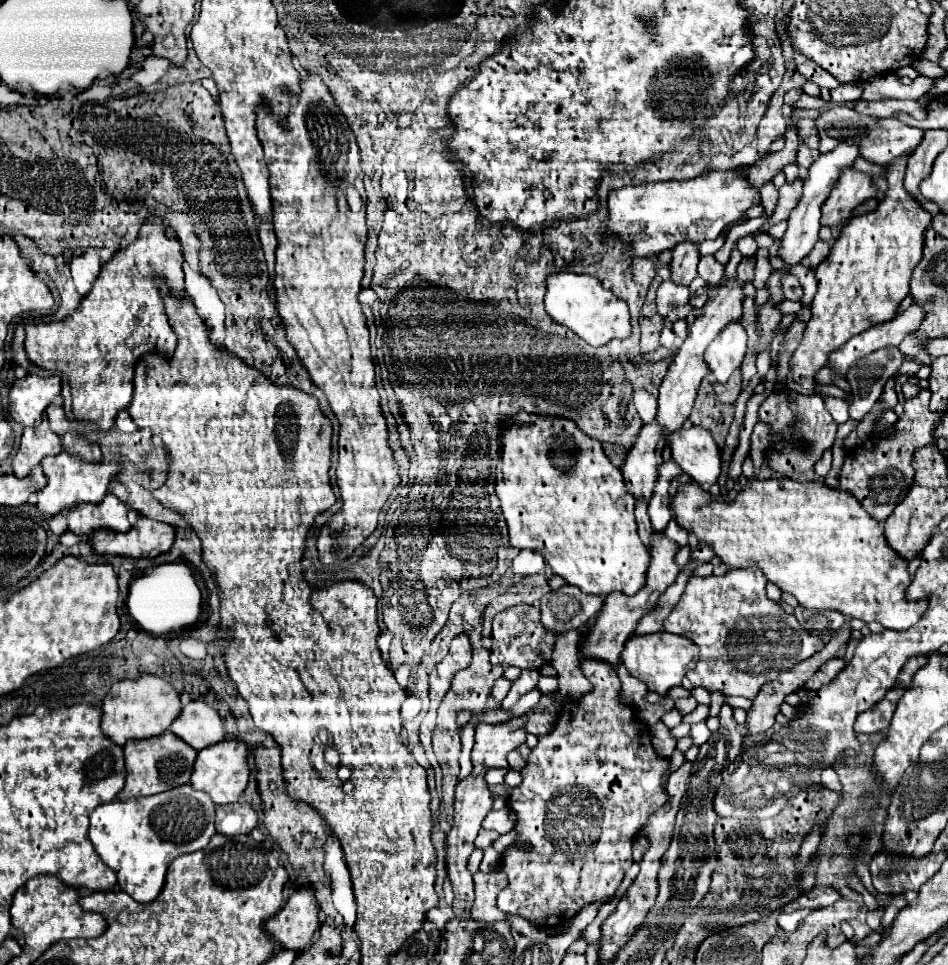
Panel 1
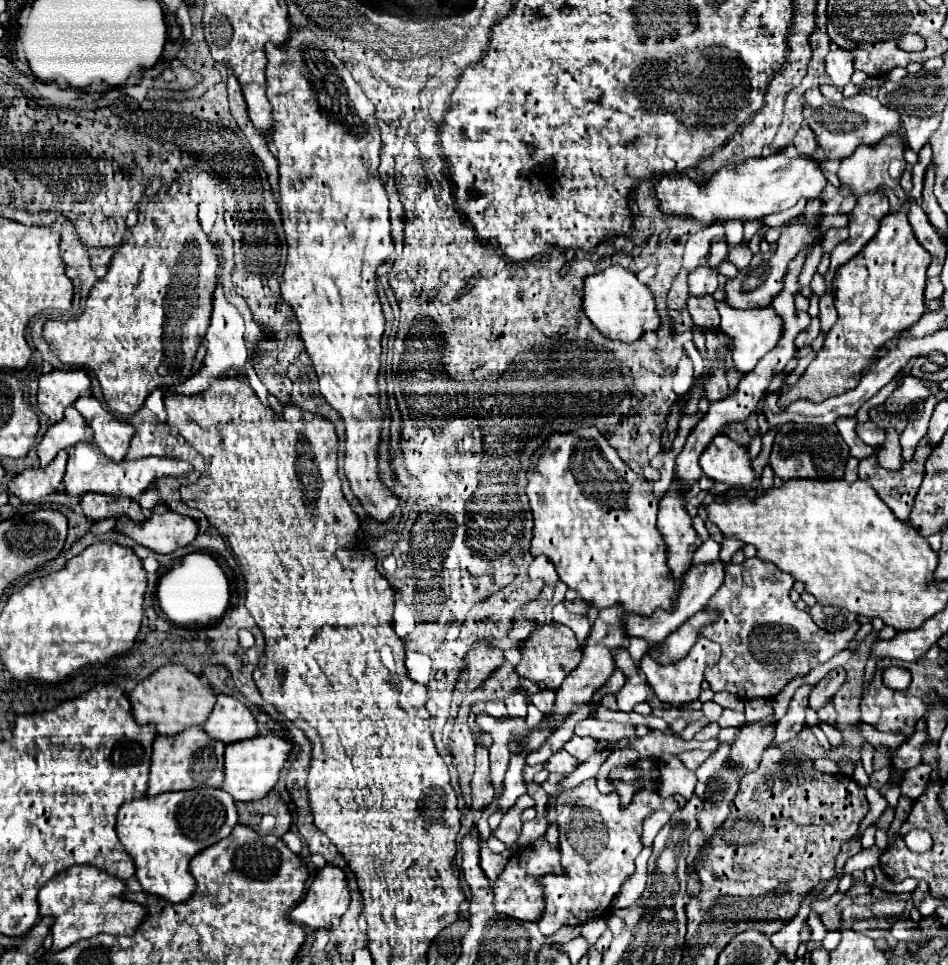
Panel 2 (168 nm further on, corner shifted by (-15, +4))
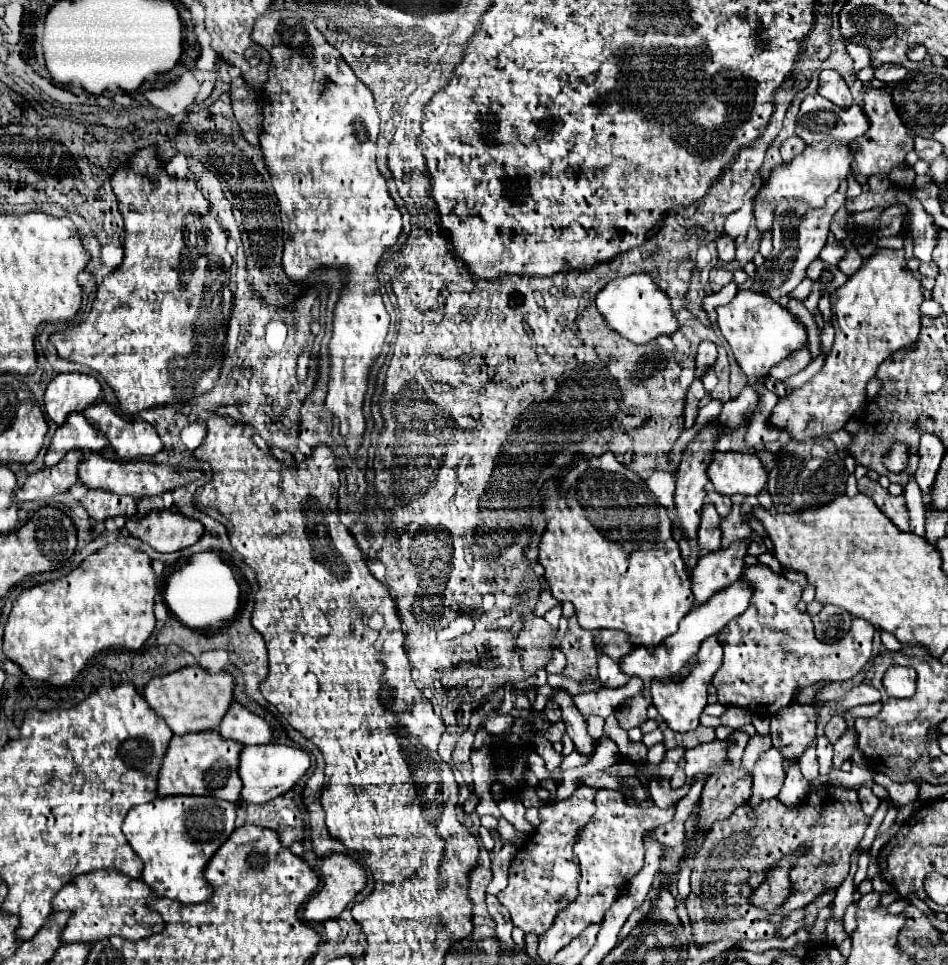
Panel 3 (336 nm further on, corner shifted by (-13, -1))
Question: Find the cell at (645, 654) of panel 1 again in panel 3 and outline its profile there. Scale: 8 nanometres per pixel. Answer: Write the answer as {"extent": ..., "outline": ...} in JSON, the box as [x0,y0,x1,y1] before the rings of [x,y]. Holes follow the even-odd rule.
{"extent":[651,636,723,732],"outline":[[[717,636],[709,638],[709,642],[701,644],[701,650],[697,652],[697,662],[689,670],[689,674],[683,680],[651,680],[651,698],[653,706],[659,710],[663,720],[673,728],[675,732],[687,732],[693,730],[699,724],[699,714],[703,712],[707,704],[707,686],[721,666],[723,660],[723,650],[721,644],[717,642]]]}

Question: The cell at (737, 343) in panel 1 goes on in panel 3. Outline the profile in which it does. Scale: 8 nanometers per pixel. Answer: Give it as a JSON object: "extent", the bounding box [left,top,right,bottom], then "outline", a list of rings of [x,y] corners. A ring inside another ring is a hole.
{"extent":[717,290,807,378],"outline":[[[739,290],[729,304],[719,306],[717,325],[747,378],[769,374],[769,370],[781,360],[785,360],[789,352],[801,348],[807,342],[807,332],[799,322],[795,322],[793,314],[755,290]]]}

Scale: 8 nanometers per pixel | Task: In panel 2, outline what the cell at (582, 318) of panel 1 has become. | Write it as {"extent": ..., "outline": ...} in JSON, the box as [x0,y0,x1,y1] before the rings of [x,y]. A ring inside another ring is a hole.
{"extent":[583,265,661,343],"outline":[[[611,265],[605,271],[585,279],[583,311],[605,337],[625,343],[633,343],[645,331],[655,331],[661,325],[651,289],[643,285],[633,271],[627,271],[619,265]]]}

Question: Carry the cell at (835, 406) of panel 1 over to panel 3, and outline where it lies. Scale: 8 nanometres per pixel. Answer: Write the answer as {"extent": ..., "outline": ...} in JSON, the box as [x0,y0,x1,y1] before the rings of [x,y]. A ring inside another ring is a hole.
{"extent":[769,250,921,440],"outline":[[[877,250],[831,294],[835,342],[823,368],[807,384],[779,398],[769,422],[785,428],[797,440],[819,438],[843,428],[865,402],[865,386],[875,376],[879,364],[917,340],[921,302],[921,280],[907,268],[905,250]]]}

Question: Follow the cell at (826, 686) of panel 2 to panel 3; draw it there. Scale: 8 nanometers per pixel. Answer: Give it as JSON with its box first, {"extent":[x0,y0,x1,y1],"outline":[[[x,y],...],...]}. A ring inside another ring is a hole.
{"extent":[771,704,819,760],"outline":[[[789,704],[785,710],[771,716],[773,746],[785,756],[785,760],[799,758],[815,740],[817,718],[819,714],[815,704]]]}

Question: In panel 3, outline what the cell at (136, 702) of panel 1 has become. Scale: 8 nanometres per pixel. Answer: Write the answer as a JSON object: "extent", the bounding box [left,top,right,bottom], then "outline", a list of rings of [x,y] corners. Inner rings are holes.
{"extent":[143,666,235,736],"outline":[[[185,666],[173,674],[151,680],[143,690],[143,698],[159,716],[163,716],[175,736],[183,736],[217,728],[217,722],[221,722],[233,700],[233,686],[235,682],[227,672],[209,674],[201,666]]]}

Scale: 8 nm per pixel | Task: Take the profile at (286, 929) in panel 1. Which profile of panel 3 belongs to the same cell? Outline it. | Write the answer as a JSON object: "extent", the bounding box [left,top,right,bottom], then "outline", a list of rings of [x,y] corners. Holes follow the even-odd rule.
{"extent":[305,854,365,924],"outline":[[[331,854],[321,864],[321,888],[305,904],[307,922],[319,924],[339,918],[345,906],[365,888],[365,872],[359,862],[343,854]]]}

